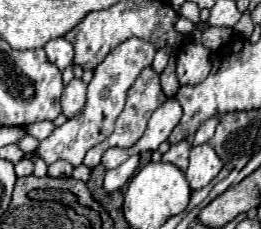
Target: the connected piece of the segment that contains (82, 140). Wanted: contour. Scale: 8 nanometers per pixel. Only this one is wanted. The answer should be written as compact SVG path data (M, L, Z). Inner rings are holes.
M131 37L127 41L123 41L121 45L117 45L105 59L103 63L99 63L95 67L95 75L87 87L87 103L85 103L85 111L81 111L77 117L69 119L65 125L57 127L47 139L41 141L41 145L37 147L37 153L39 157L51 165L59 159L63 161L69 161L73 167L81 165L83 163L83 157L85 153L99 145L105 137L111 135L113 131L113 125L119 117L119 113L123 111L123 105L125 105L125 95L127 95L127 89L133 85L133 81L139 77L139 73L149 67L153 63L153 57L155 57L155 47L153 43L145 41L145 39L137 39L137 37Z

